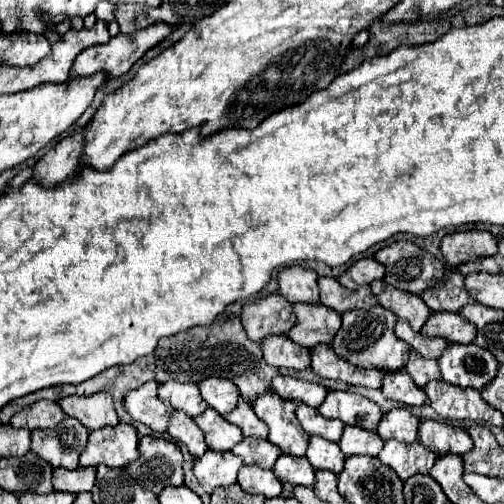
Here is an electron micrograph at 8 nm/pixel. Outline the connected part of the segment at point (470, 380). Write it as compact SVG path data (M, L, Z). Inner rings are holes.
M451 344L437 364L445 382L475 390L483 390L499 372L497 358L475 344Z

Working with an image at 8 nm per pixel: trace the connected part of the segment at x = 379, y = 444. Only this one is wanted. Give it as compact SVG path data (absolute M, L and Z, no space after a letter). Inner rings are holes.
M345 426L339 446L345 456L355 456L355 454L377 456L383 448L383 440L377 436L377 432L365 432L363 428Z

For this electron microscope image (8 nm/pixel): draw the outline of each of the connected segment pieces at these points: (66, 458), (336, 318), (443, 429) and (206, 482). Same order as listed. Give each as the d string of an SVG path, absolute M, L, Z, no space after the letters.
M65 418L61 426L51 430L33 430L31 432L31 450L47 460L53 468L75 470L79 466L79 456L87 444L89 430L73 420Z
M295 304L293 312L297 322L287 336L305 348L331 344L341 328L341 316L323 304Z
M423 420L419 424L419 438L425 448L435 452L437 456L445 454L459 454L473 450L473 440L465 428L451 426L437 420Z
M207 450L201 458L195 460L193 474L207 494L217 486L231 486L237 482L237 472L243 466L243 460L233 452L215 452Z

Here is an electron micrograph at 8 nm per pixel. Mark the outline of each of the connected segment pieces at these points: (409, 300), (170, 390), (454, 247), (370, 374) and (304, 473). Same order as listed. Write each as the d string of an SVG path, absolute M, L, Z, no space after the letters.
M385 280L373 282L371 290L379 298L379 304L383 308L391 310L397 318L407 320L415 332L419 332L431 316L427 304L419 296L413 296L409 292L401 292L397 288L389 286Z
M179 382L159 384L159 398L163 402L169 402L175 410L181 410L191 418L207 410L207 404L199 394L197 384L179 384Z
M465 230L447 234L441 240L441 254L447 262L447 270L457 270L459 264L487 258L497 252L497 238L483 230Z
M363 370L363 376L359 376L359 380L355 380L355 382L369 386L369 388L381 388L383 374L385 374L383 370Z
M281 454L273 466L273 474L281 482L289 482L291 486L315 486L315 470L307 458L295 458L289 454Z

